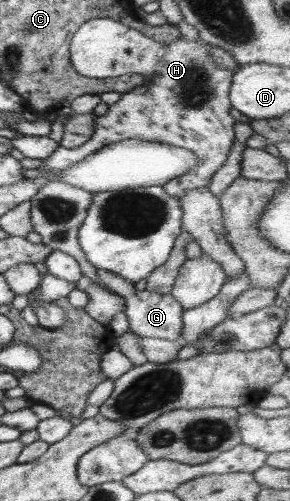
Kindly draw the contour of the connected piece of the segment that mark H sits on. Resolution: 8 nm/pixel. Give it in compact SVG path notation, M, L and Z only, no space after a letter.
M109 17L85 21L70 42L70 61L79 74L90 79L138 74L146 81L140 87L124 92L117 104L109 105L105 115L95 115L96 126L85 144L70 149L58 146L39 169L65 170L107 144L139 139L172 144L196 154L196 167L162 185L169 196L180 200L186 190L208 186L213 174L227 162L229 150L236 141L236 120L229 113L234 72L221 68L208 48L210 46L205 42L187 40L183 34L169 44L159 44L136 28Z

